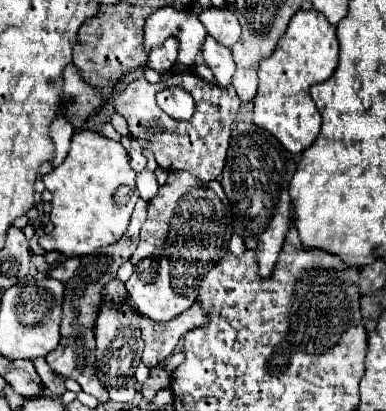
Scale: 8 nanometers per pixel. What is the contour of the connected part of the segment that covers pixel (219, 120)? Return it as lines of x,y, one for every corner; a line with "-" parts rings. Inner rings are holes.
191,72
171,74
169,80
157,82
157,84
149,84
145,78
137,78
137,80
129,82
125,86
125,90
121,90
115,96
115,110
121,116
125,116
131,136
137,138
145,150
151,150
155,154
159,168
163,168
167,172
185,170
203,182
211,182
223,172
229,138
231,138
231,124
235,122
239,104
241,104
241,100
231,86
219,88
217,84
209,84
-
171,86
183,88
193,96
195,114
191,120
187,120
187,122
175,120
157,106
157,102
155,102
157,92
171,88

